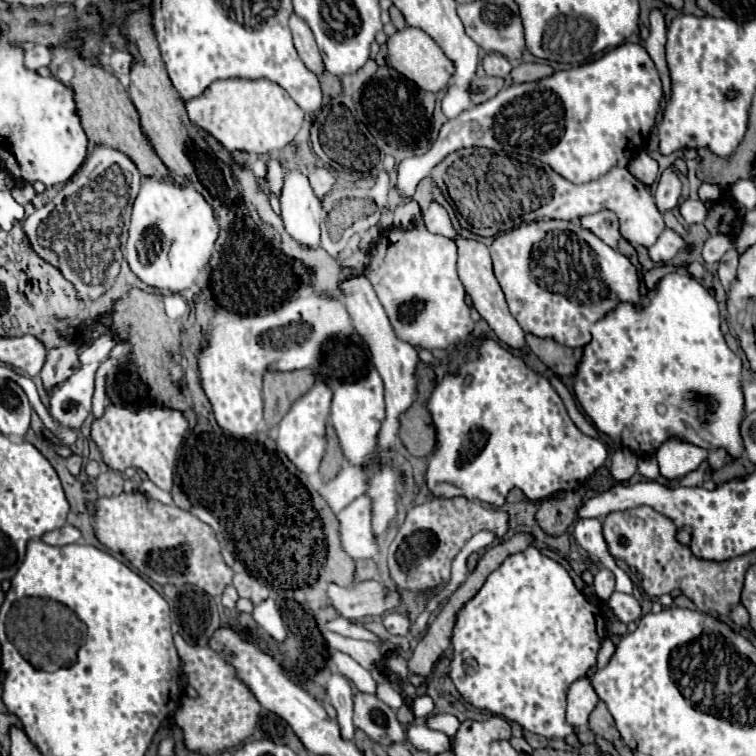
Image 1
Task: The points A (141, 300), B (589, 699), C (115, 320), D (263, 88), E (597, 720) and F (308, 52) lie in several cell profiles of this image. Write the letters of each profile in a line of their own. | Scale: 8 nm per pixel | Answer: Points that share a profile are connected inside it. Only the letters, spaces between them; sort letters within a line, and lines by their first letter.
A C
B
D
E
F

